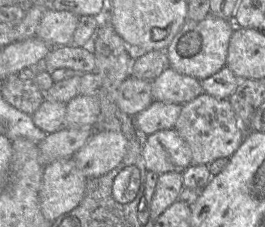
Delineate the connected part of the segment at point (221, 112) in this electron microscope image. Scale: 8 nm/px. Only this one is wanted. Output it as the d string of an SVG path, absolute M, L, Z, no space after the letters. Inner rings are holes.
M206 93L182 105L174 129L190 147L192 165L209 165L219 158L229 159L246 136L229 100L218 99Z

